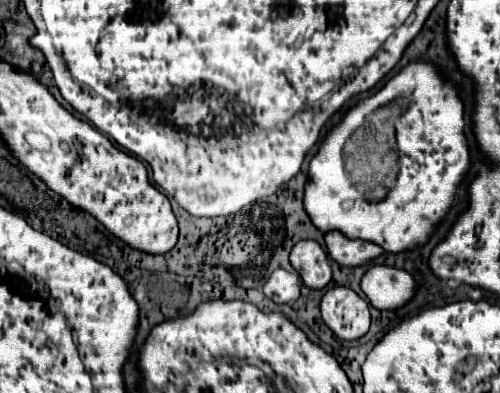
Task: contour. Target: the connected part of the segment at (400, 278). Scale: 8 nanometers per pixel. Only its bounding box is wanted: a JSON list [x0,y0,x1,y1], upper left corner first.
[361,266,415,310]

